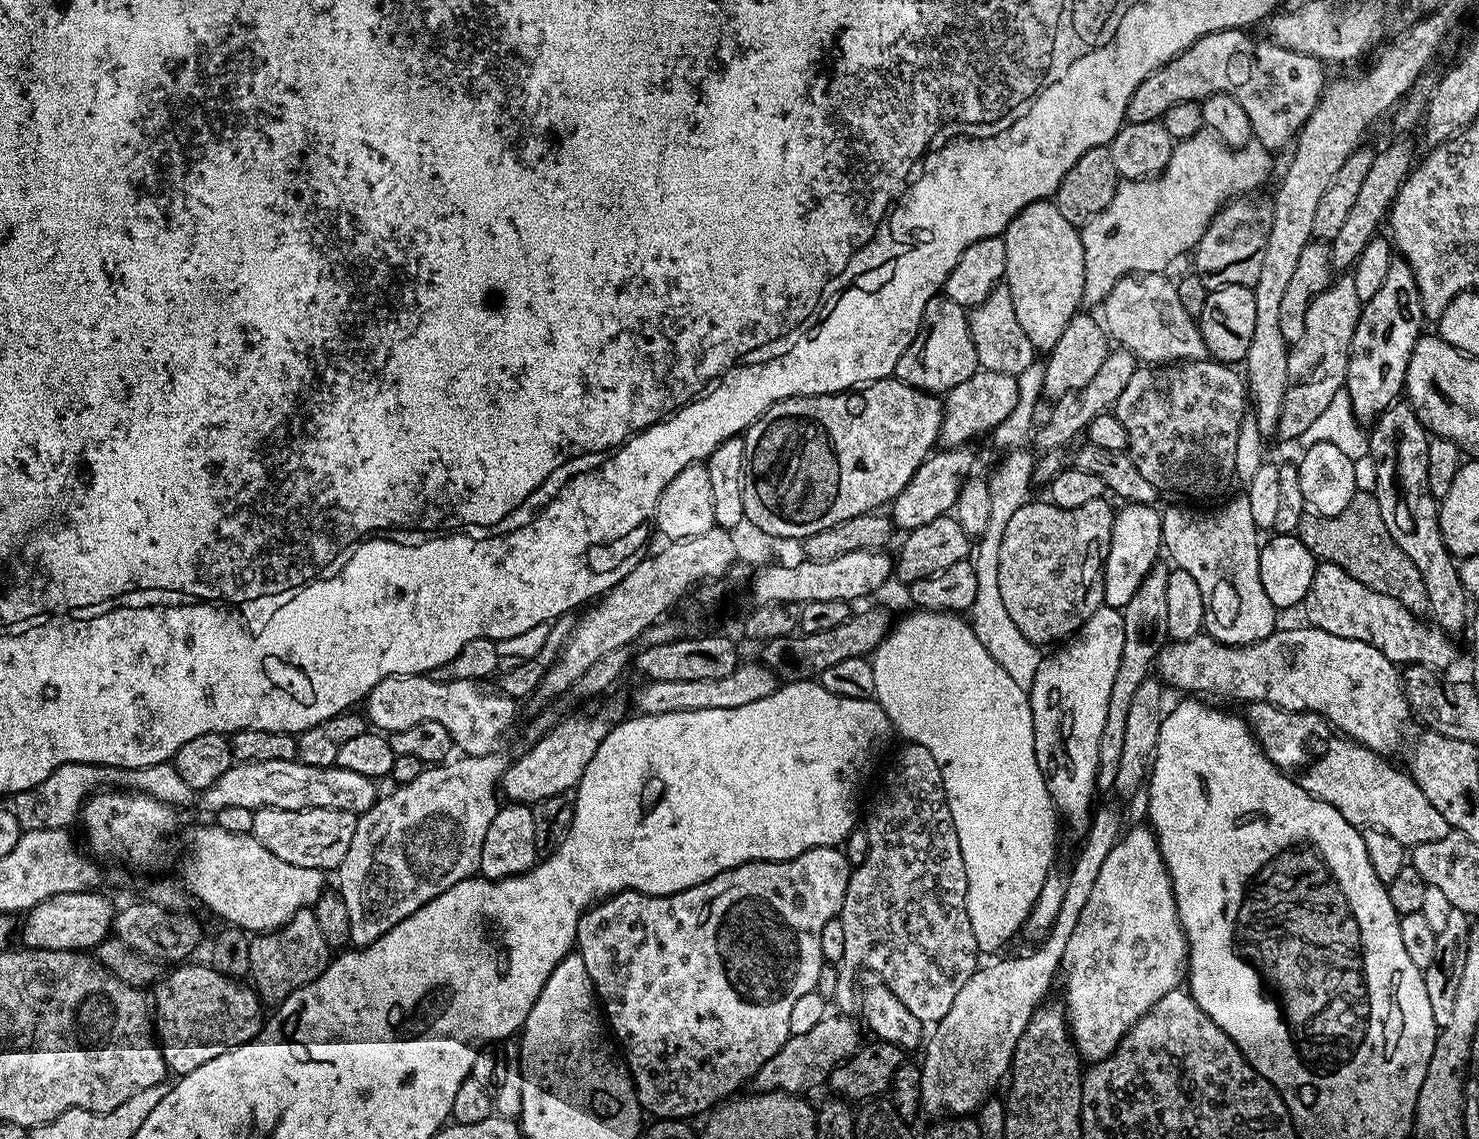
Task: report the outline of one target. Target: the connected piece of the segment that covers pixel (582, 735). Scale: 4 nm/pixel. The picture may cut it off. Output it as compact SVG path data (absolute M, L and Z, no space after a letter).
M612 700L593 716L572 716L561 724L560 721L553 723L529 752L522 753L517 761L509 763L502 781L503 795L505 792L509 801L531 806L539 800L571 793L579 784L582 774L586 774L590 758L598 754L598 746L606 734L610 734L612 727L625 719L625 716L623 706Z

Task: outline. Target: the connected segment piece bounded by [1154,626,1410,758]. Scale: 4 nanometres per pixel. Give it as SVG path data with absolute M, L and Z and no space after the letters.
M1311 626L1284 628L1270 633L1253 644L1223 644L1207 634L1185 640L1173 640L1165 644L1154 665L1159 679L1169 689L1177 688L1180 694L1204 694L1225 696L1228 700L1266 702L1291 712L1313 712L1328 721L1342 736L1374 750L1380 756L1391 757L1404 740L1404 727L1410 719L1410 709L1404 696L1404 682L1397 665L1374 650L1366 642L1354 638L1338 638L1338 634L1326 634Z

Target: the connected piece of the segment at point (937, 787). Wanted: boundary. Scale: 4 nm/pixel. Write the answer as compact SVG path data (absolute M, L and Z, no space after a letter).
M911 742L903 745L896 752L896 757L888 764L888 769L884 772L884 777L880 780L880 789L872 796L872 817L869 818L868 824L863 825L864 833L869 842L869 849L866 850L866 862L855 865L848 879L846 886L846 898L842 898L839 919L842 922L842 931L846 938L846 950L844 958L839 965L838 984L834 1004L840 1010L848 1010L853 1007L857 999L858 992L856 988L856 968L869 968L872 972L877 972L879 979L896 995L898 1002L914 1014L914 1018L925 1022L935 1022L941 1020L950 1010L954 1003L954 998L962 986L966 986L968 979L976 973L978 967L978 949L976 939L974 938L974 929L970 926L970 914L968 913L968 883L966 882L966 862L962 862L962 846L958 846L958 830L954 830L954 818L950 814L948 799L944 796L944 787L942 786L942 774L938 770L938 762L934 762L930 750L921 744Z

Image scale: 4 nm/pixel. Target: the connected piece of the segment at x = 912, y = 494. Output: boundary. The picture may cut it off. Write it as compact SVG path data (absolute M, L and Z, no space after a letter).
M965 446L933 451L928 459L920 463L918 470L914 470L910 482L902 486L890 505L890 519L899 531L901 528L901 533L918 530L918 526L926 526L929 522L934 522L934 518L949 515L955 509L965 480L974 472L972 467L976 464L976 456L972 450Z

